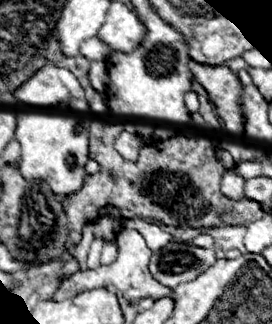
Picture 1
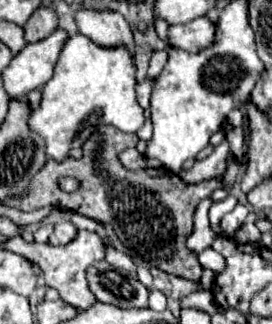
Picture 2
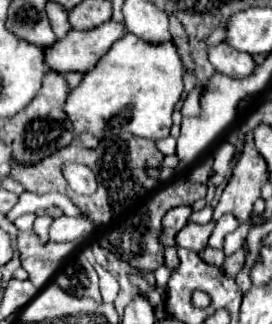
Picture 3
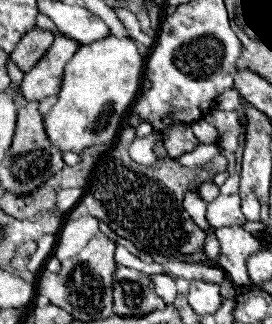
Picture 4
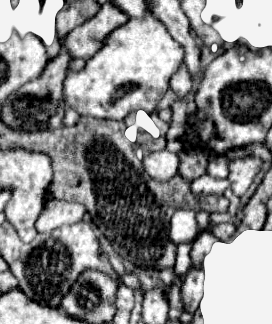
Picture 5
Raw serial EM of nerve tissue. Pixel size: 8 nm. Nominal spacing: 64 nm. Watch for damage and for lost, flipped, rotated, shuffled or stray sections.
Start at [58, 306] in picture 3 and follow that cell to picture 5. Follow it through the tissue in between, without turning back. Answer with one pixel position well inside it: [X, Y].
[13, 320]

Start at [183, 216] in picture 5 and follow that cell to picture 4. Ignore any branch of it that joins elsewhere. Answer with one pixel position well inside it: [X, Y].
[194, 204]

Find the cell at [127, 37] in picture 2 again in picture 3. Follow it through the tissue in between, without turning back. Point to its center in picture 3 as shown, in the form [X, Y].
[146, 21]

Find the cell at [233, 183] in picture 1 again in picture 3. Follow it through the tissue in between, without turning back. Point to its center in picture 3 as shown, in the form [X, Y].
[179, 216]

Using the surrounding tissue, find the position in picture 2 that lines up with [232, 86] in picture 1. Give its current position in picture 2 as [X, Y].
[269, 133]

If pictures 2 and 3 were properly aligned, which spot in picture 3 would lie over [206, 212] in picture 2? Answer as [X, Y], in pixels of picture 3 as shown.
[179, 219]

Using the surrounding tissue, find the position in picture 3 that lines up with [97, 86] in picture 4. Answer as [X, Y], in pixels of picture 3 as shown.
[133, 77]

